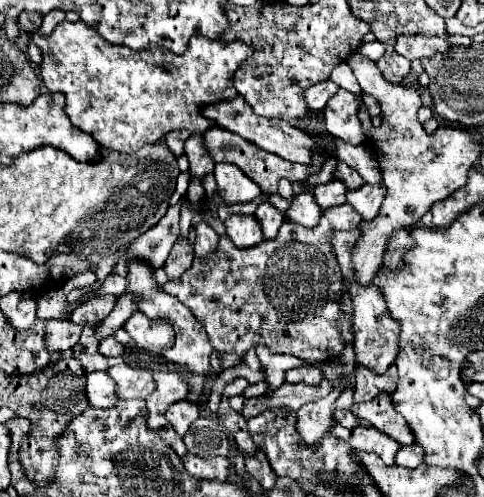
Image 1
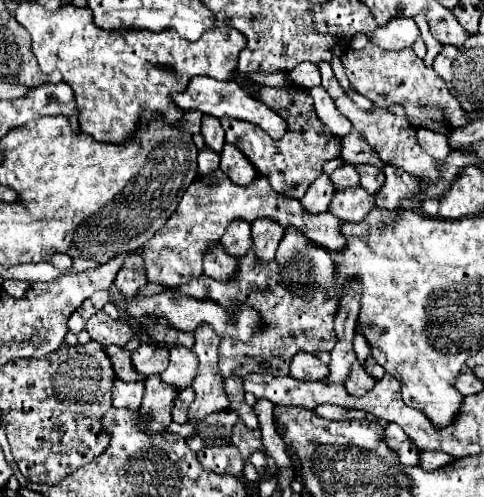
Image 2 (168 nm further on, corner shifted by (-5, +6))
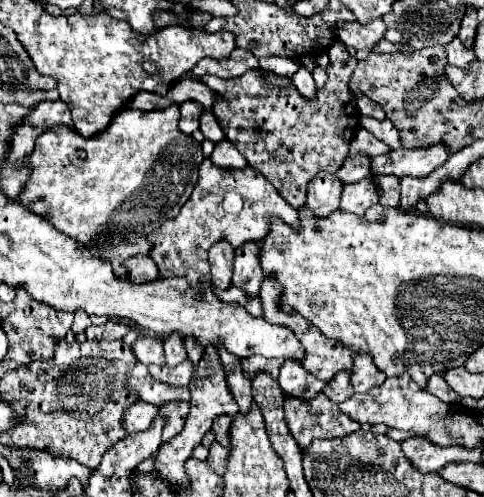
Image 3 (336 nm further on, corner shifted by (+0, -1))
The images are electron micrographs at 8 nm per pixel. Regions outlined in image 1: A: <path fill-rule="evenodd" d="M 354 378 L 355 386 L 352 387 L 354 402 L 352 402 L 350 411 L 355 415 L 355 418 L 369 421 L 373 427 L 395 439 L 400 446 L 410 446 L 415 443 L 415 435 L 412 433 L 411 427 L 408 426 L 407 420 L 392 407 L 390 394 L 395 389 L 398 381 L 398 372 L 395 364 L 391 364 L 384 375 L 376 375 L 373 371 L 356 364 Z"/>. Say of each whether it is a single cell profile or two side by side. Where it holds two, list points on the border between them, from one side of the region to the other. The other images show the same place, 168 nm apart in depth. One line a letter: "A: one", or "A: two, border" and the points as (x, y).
A: two, border (389, 394), (383, 390), (370, 400), (354, 402)

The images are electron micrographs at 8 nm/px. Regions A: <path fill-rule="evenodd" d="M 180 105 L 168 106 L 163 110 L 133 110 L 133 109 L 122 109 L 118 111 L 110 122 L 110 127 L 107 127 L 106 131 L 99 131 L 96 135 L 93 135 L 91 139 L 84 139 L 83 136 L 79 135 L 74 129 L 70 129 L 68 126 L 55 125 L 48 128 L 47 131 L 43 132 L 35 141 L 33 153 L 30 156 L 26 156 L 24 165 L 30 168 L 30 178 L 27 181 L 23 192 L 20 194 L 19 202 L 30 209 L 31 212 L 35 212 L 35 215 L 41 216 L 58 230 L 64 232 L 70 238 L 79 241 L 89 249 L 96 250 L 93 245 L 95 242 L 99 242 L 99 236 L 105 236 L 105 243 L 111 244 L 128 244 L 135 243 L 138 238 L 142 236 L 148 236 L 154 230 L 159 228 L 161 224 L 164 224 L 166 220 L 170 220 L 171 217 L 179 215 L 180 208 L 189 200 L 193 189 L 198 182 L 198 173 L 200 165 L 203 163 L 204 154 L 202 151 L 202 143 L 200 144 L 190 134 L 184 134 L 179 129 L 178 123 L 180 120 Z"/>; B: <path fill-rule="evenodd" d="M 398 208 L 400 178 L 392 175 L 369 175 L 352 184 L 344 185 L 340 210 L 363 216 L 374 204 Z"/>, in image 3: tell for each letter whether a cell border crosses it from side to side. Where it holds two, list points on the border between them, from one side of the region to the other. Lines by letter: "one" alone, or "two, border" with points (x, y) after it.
A: one
B: two, border (376, 175), (375, 180), (379, 186), (379, 202)

